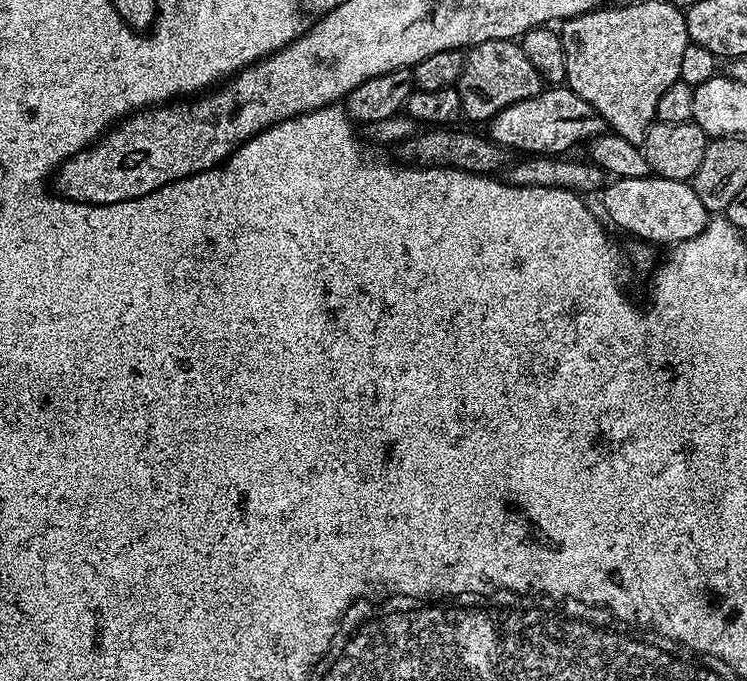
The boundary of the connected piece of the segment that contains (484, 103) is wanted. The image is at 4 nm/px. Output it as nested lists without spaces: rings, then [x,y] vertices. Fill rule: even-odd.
[[[487,40],[467,49],[462,74],[455,82],[455,90],[460,99],[460,110],[472,120],[491,121],[506,106],[534,98],[542,90],[538,70],[522,54],[516,40]]]

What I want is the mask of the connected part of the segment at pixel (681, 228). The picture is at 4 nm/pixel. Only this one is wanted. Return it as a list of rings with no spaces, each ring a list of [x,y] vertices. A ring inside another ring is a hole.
[[[655,174],[642,178],[616,178],[603,189],[603,196],[603,215],[608,215],[622,231],[636,236],[632,238],[653,246],[675,246],[686,242],[702,234],[710,219],[706,206],[702,206],[702,198],[694,194],[691,183],[686,180],[671,180]]]

